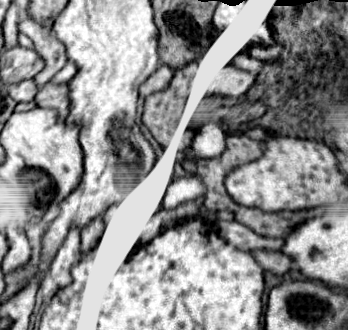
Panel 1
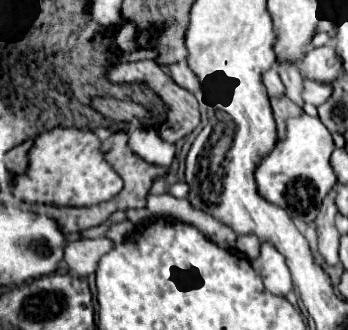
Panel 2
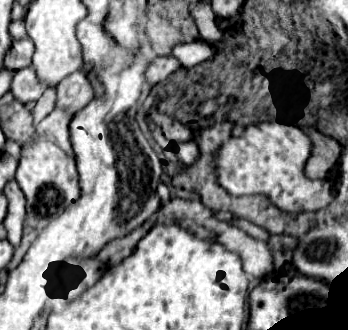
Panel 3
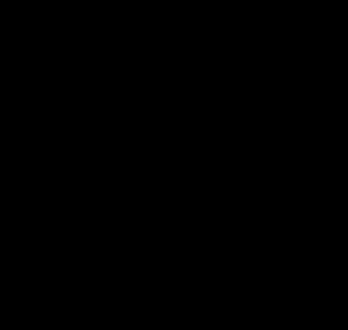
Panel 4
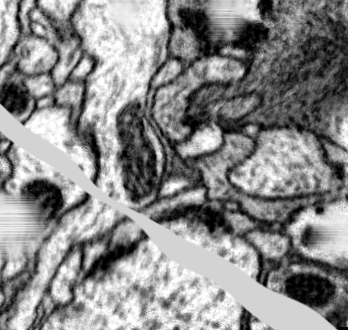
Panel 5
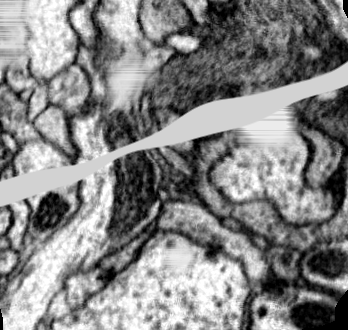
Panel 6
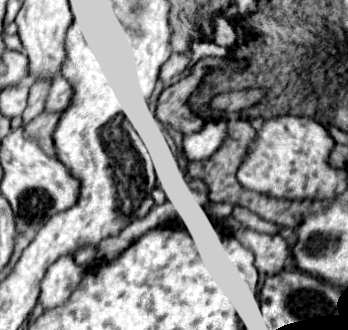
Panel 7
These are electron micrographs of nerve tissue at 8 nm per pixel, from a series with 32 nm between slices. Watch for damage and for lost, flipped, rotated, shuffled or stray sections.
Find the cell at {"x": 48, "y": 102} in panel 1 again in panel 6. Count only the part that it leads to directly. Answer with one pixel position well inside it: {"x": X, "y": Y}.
{"x": 53, "y": 124}

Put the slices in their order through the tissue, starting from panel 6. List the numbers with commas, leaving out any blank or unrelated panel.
6, 3, 7, 2, 5, 1

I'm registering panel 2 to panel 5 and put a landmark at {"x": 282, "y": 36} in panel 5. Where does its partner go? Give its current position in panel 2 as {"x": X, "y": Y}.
{"x": 71, "y": 45}

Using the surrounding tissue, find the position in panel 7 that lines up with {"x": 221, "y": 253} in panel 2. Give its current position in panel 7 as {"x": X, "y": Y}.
{"x": 115, "y": 260}

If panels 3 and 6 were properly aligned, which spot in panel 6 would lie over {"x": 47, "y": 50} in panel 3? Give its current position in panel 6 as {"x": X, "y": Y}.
{"x": 41, "y": 37}

